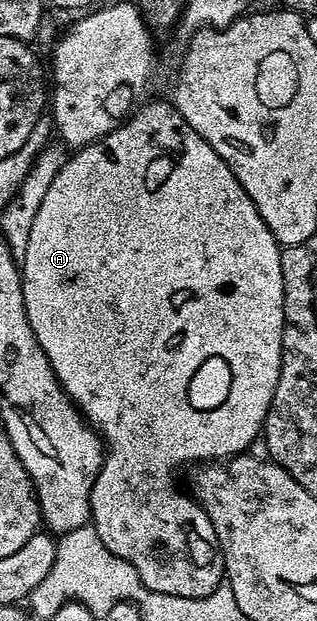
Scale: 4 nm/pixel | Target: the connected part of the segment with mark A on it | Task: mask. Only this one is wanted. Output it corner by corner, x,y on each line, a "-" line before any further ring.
144,101
117,129
100,138
98,142
91,142
87,146
78,147
72,153
75,155
72,158
70,155
64,161
61,172
57,172
57,176
53,176
53,184
49,184
49,192
45,192
45,200
41,200
41,208
37,208
33,228
29,232
29,244
25,248
25,256
21,259
23,303
25,304
25,312
29,316
29,324
37,336
37,344
45,352
57,380
63,385
67,397
78,406
79,413
95,427
99,437
105,443
103,466
99,469
99,475
91,489
91,517
89,519
90,525
94,526
97,532
97,536
101,536
101,544
105,544
105,548
109,548
109,552
113,552
113,556
121,556
121,560
131,562
137,576
141,576
141,580
153,592
161,592
169,596
181,596
182,598
204,598
209,596
209,592
216,590
224,581
223,556
218,549
213,548
213,532
207,522
207,515
200,511
198,505
193,504
190,493
185,492
185,495
183,495
179,491
179,486
175,483
174,470
178,466
185,465
186,462
193,461
194,458
203,458
199,460
223,460
228,456
242,454
250,447
247,445
254,438
258,439
260,437
263,421
267,419
267,413
269,412
271,394
277,388
279,373
283,370
283,327
285,323
283,320
281,247
279,241
273,236
273,232
269,232
265,220
261,220
261,212
257,212
253,200
249,200
249,196
243,185
237,180
237,176
233,176
229,164
225,164
225,160
221,160
221,156
217,156
217,152
213,152
211,145
201,136
197,136
197,132
193,132
193,128
189,128
189,124
183,119
181,112
175,109
170,101
146,102

